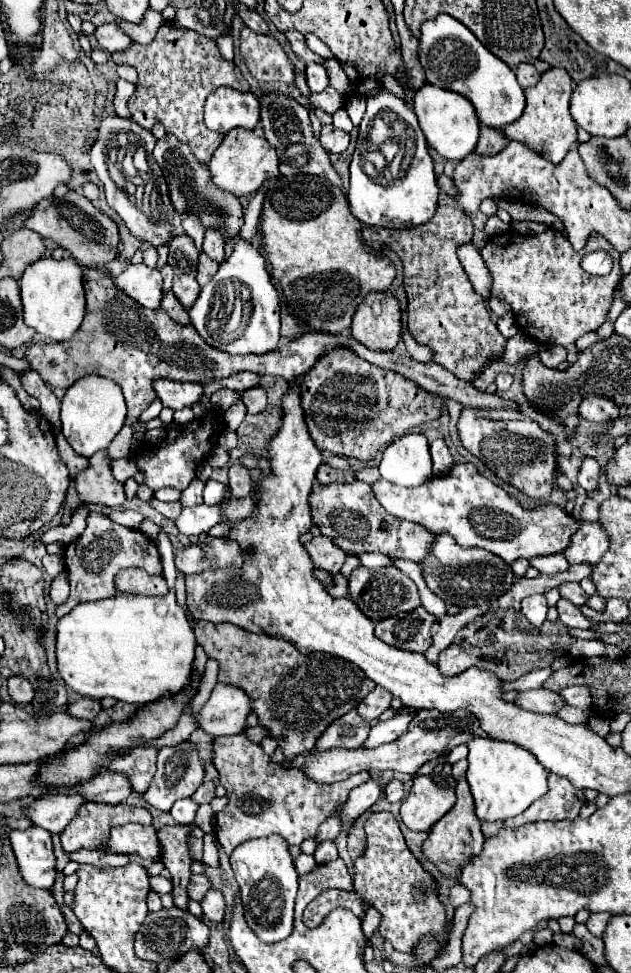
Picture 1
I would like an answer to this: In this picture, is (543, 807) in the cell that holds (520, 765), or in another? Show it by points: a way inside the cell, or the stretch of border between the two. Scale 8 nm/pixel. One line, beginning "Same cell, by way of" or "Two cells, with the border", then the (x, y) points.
Two cells, with the border (481, 821), (506, 821), (524, 812), (528, 806), (532, 805), (532, 802), (548, 793), (549, 786), (547, 781), (549, 773)

